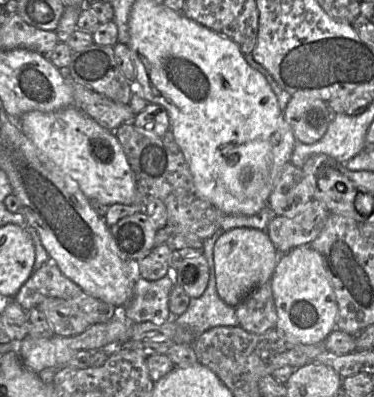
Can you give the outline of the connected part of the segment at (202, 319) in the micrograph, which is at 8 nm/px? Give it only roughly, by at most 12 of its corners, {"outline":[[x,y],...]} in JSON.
{"outline":[[218,229],[203,241],[209,266],[204,293],[172,317],[198,336],[217,326],[239,326],[235,307],[218,295],[214,244]]}

